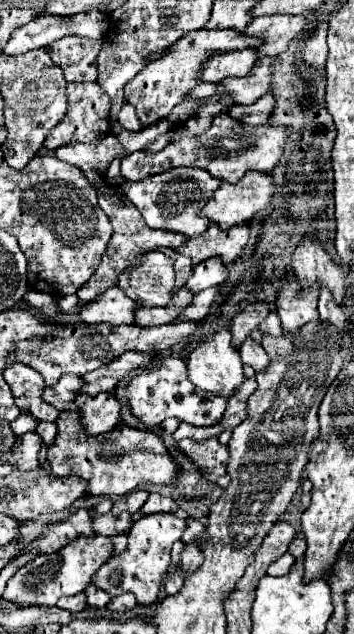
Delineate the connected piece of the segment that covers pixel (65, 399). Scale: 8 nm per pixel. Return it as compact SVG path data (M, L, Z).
M62 376L58 380L58 384L44 388L42 392L42 400L50 406L54 406L56 410L76 410L74 398L78 396L78 388L82 386L82 378L80 376Z

